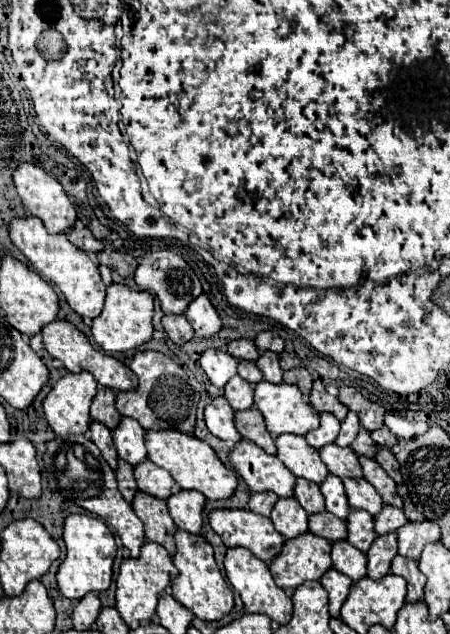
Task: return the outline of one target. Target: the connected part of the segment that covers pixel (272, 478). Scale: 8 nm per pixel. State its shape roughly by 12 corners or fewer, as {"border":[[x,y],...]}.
{"border":[[241,439],[229,463],[253,493],[293,495],[295,475]]}

